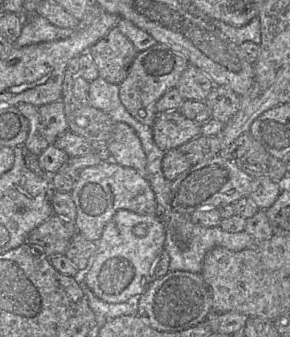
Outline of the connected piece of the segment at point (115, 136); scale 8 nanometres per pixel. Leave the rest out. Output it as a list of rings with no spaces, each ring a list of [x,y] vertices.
[[[117,122],[108,142],[110,160],[129,167],[147,178],[147,159],[135,130],[124,122]]]

